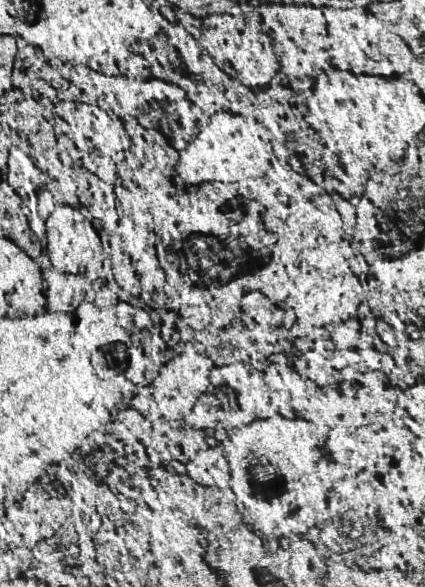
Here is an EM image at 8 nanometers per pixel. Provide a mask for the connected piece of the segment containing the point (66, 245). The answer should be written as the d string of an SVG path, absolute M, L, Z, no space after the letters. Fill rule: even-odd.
M60 204L54 208L54 212L46 218L46 254L54 266L54 270L60 272L72 272L86 276L88 280L94 280L102 274L106 254L102 250L102 240L92 228L90 218L86 218L80 208Z

